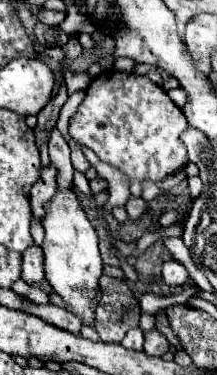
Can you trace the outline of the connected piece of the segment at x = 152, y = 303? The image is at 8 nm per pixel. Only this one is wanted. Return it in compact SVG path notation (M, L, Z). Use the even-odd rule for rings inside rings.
M188 286L183 293L171 296L143 294L139 298L139 304L142 311L155 315L158 310L165 310L169 306L184 305L194 295L194 286Z

